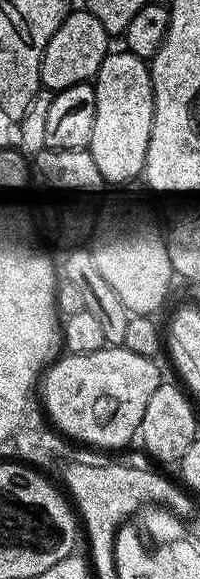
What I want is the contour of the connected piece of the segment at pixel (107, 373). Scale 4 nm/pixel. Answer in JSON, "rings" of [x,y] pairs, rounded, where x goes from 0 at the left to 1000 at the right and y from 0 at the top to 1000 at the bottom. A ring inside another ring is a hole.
{"rings":[[[615,594],[600,598],[530,596],[525,603],[495,608],[435,608],[430,611],[330,610],[320,615],[290,617],[285,623],[230,637],[215,648],[215,658],[195,667],[195,687],[215,696],[215,706],[250,731],[260,731],[330,758],[360,760],[360,756],[370,756],[385,763],[430,763],[435,769],[490,770],[505,777],[585,777],[600,770],[635,769],[660,756],[670,762],[670,758],[690,755],[705,727],[715,725],[715,712],[735,712],[735,691],[755,691],[755,682],[770,680],[775,670],[795,670],[815,663],[805,639],[780,632],[785,629],[770,620],[740,618],[735,615],[695,615],[695,608],[655,608]]]}

